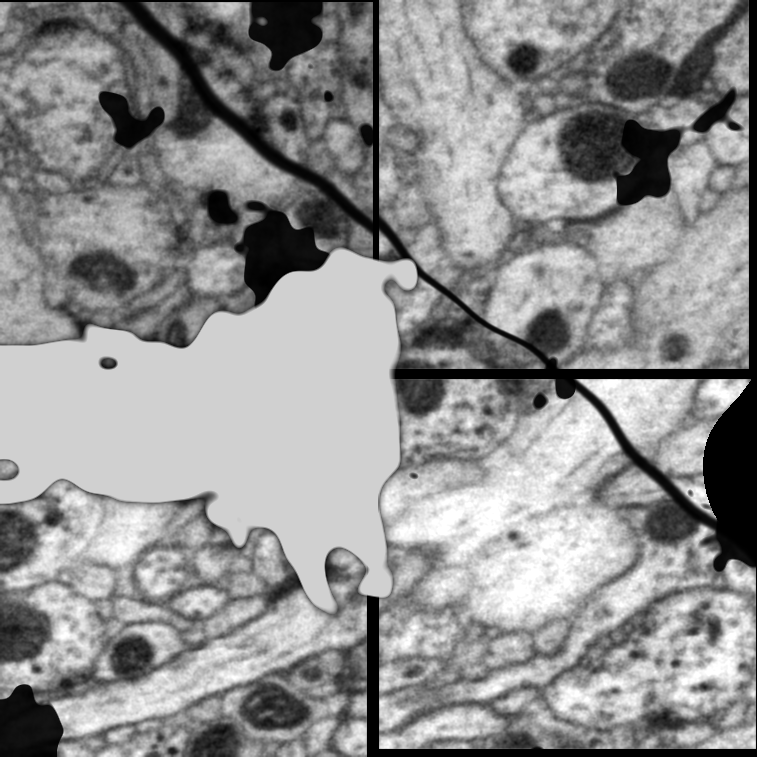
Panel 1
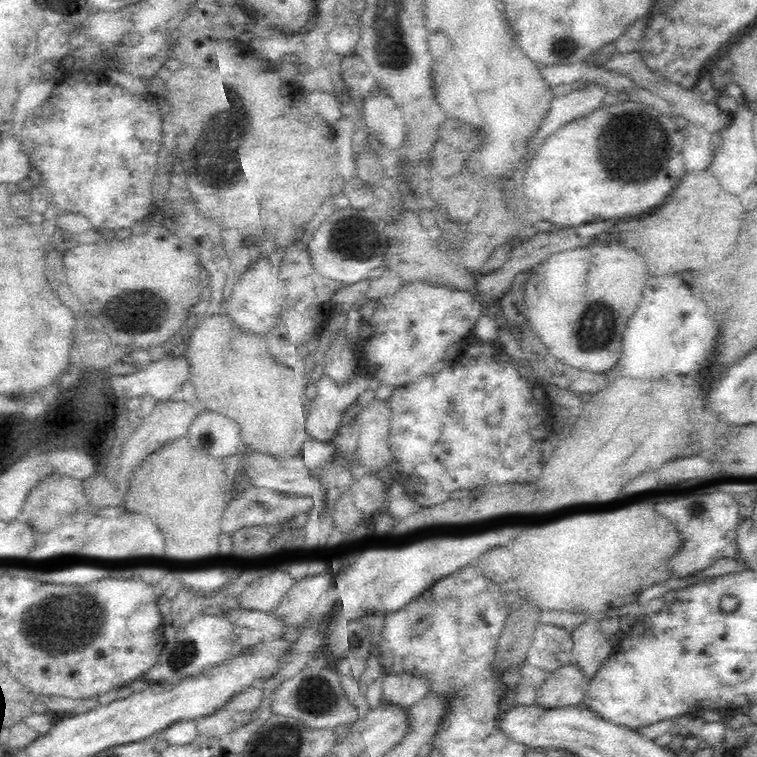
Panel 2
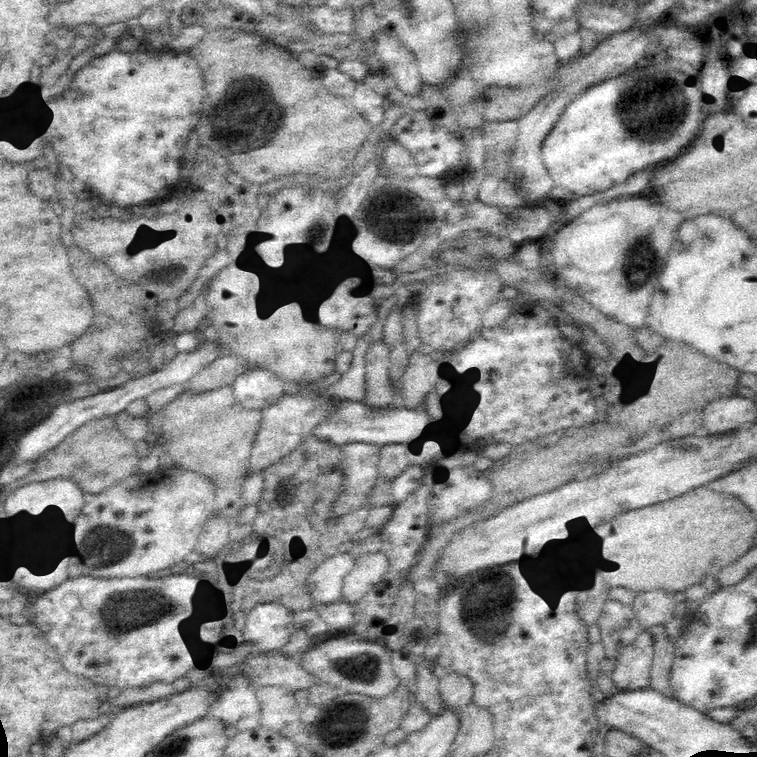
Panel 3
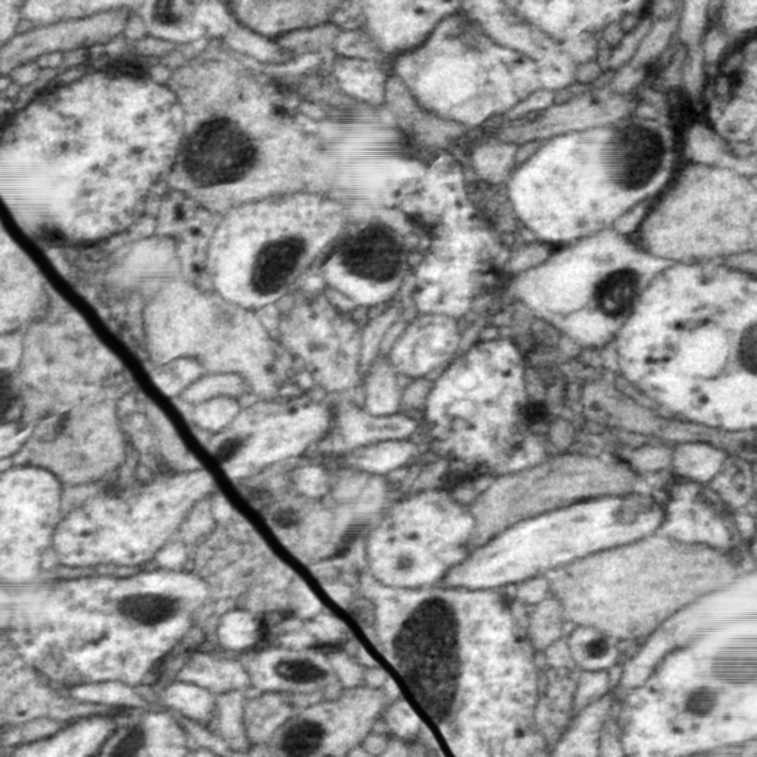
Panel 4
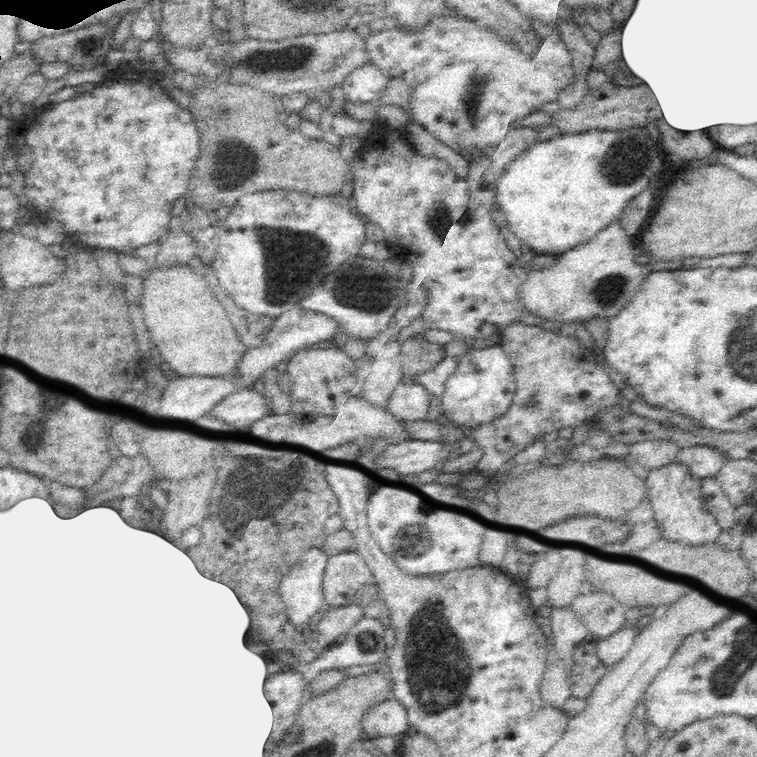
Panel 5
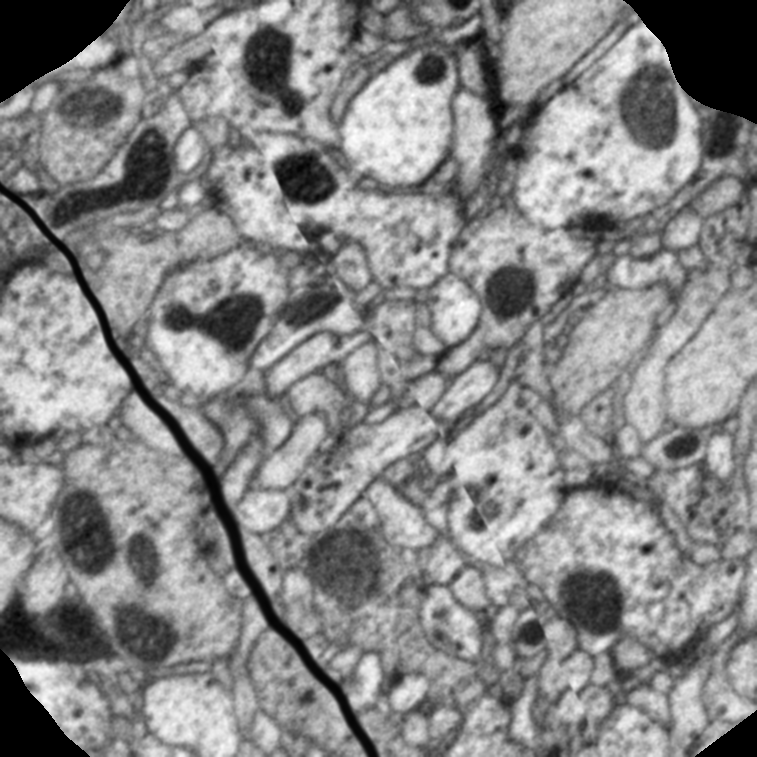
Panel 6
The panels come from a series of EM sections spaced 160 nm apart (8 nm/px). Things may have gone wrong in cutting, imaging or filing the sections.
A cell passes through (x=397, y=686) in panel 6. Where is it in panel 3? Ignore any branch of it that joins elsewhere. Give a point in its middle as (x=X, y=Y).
(x=267, y=628)

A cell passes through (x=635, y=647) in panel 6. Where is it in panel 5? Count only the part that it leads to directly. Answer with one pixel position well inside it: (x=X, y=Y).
(x=420, y=756)

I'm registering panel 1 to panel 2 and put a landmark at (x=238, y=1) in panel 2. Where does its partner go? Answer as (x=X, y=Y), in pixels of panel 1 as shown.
(x=198, y=13)

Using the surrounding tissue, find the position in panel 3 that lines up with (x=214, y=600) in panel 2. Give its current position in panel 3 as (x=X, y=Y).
(x=267, y=590)

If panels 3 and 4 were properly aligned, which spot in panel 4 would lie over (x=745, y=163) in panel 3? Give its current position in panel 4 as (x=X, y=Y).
(x=727, y=213)

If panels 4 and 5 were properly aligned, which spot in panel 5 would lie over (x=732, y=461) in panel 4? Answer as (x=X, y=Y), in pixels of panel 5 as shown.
(x=728, y=464)

